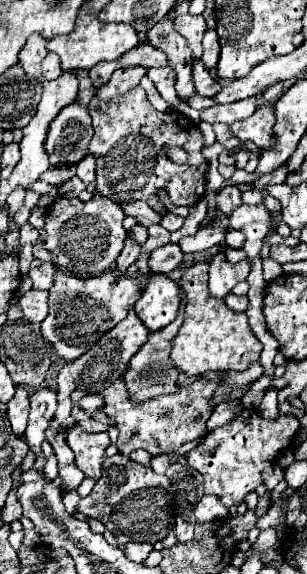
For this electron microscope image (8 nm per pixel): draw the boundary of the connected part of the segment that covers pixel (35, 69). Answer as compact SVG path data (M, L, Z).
M29 37L25 47L21 49L19 53L19 61L21 61L21 67L25 69L27 77L29 79L43 79L41 75L41 61L43 57L47 55L47 49L45 49L45 39L41 37Z

